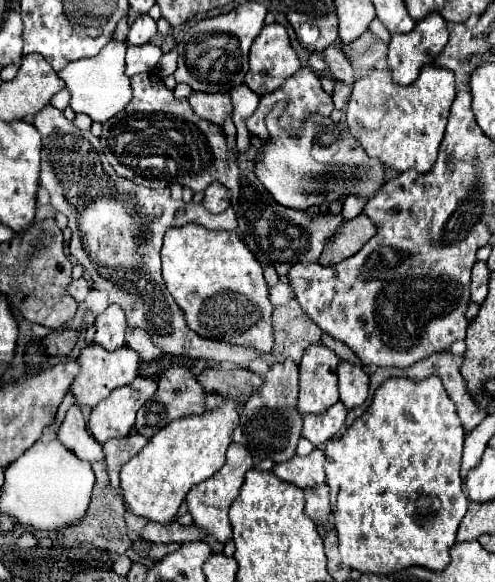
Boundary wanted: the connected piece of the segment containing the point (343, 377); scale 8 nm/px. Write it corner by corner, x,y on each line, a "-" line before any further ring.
341,361
337,375
339,375
339,393
343,405
347,409
363,405
369,395
369,375
363,371
363,367

